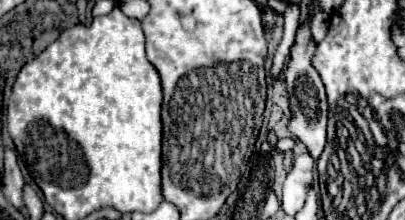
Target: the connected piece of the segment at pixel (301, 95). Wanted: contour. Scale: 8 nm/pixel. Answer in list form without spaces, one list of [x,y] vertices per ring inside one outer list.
[[[305,24],[297,30],[297,38],[291,48],[291,60],[285,66],[285,90],[287,90],[289,102],[291,102],[291,110],[293,110],[293,120],[289,122],[289,130],[295,136],[295,140],[301,140],[307,146],[307,150],[313,158],[319,158],[325,148],[327,96],[325,96],[325,86],[323,86],[317,70],[311,66],[313,54],[315,54],[315,44],[311,42],[309,24]]]

